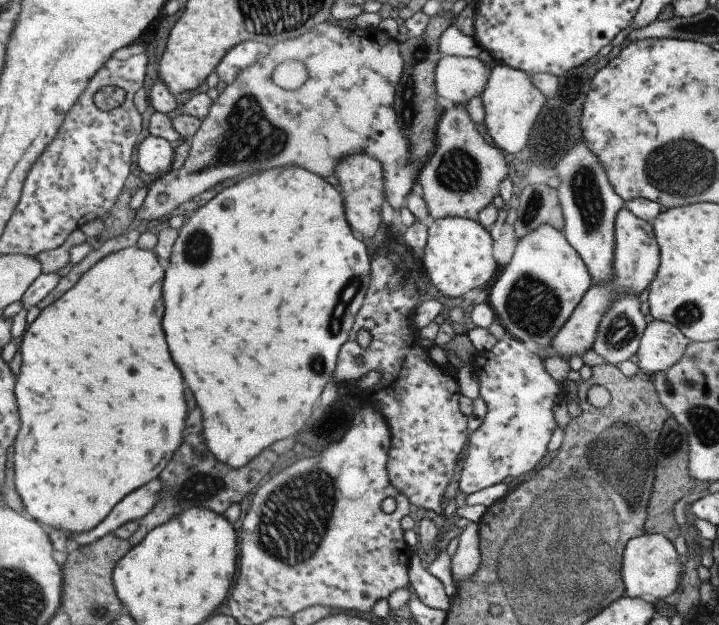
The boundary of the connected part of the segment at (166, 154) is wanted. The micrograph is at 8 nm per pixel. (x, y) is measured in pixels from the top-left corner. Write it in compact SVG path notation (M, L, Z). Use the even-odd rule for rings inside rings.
M149 135L139 145L137 164L149 174L165 174L172 168L175 144L165 138Z

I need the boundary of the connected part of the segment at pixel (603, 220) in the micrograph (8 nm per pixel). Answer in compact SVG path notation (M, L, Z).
M585 140L574 146L555 170L561 180L558 189L565 217L563 231L586 261L594 284L607 285L615 274L616 220L626 202L610 183L606 168Z

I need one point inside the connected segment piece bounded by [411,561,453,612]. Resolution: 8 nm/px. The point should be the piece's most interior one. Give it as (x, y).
(429, 588)

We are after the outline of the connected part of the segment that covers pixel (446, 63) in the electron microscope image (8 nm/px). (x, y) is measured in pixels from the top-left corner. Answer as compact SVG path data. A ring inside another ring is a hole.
M444 56L436 70L436 88L440 96L464 107L485 92L491 66L479 58Z

